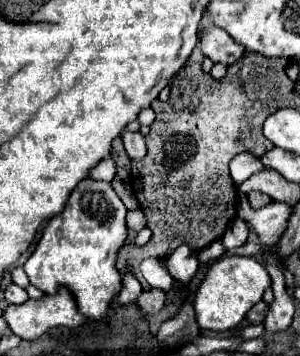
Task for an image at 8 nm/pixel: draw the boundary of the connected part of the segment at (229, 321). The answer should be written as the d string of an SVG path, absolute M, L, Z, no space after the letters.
M232 255L214 261L196 293L194 309L196 309L198 325L202 329L212 329L212 331L236 329L244 321L248 309L262 299L262 293L270 287L270 283L272 279L266 267L254 257Z

